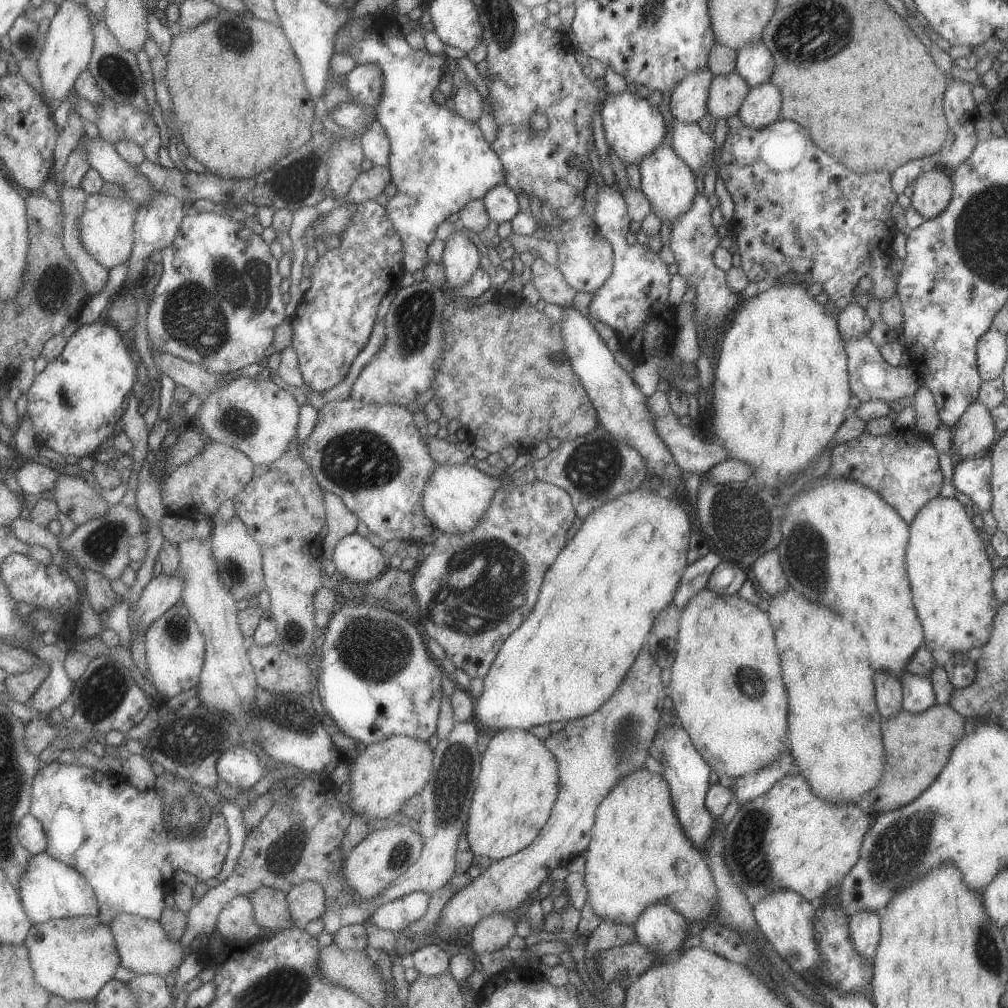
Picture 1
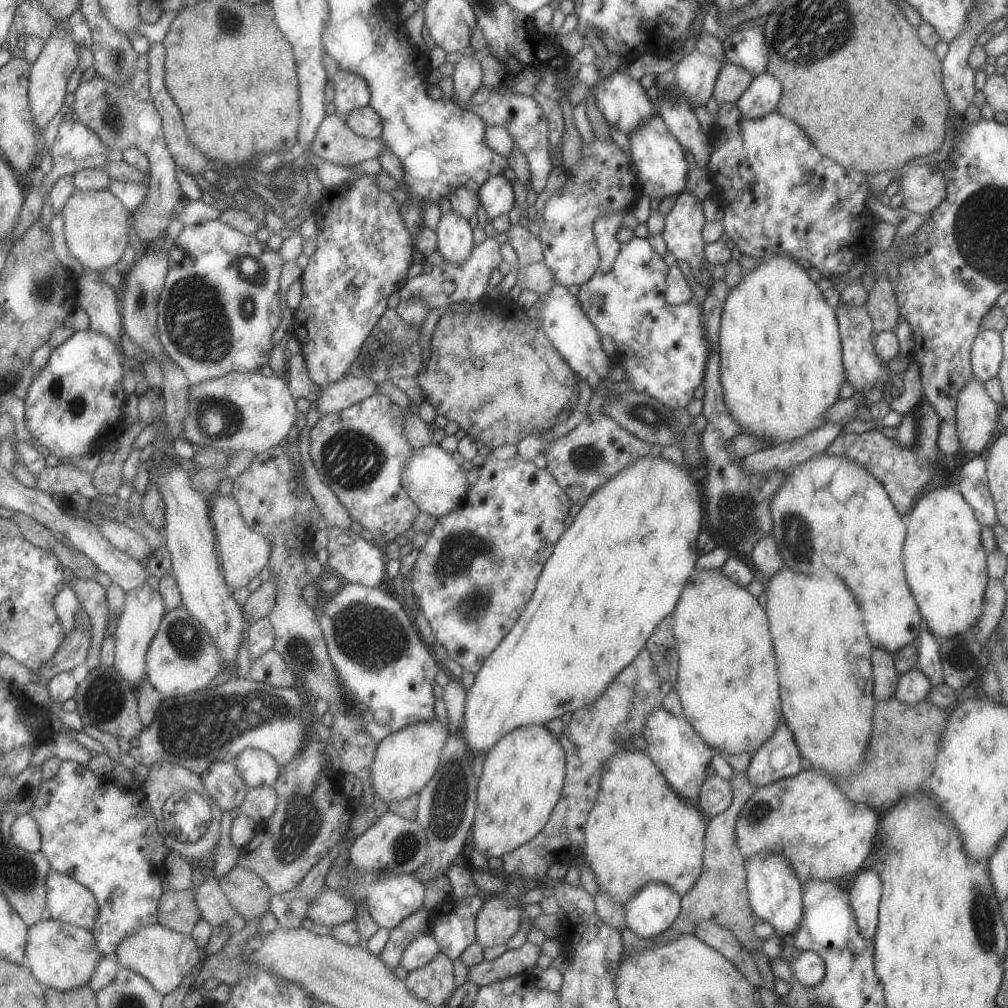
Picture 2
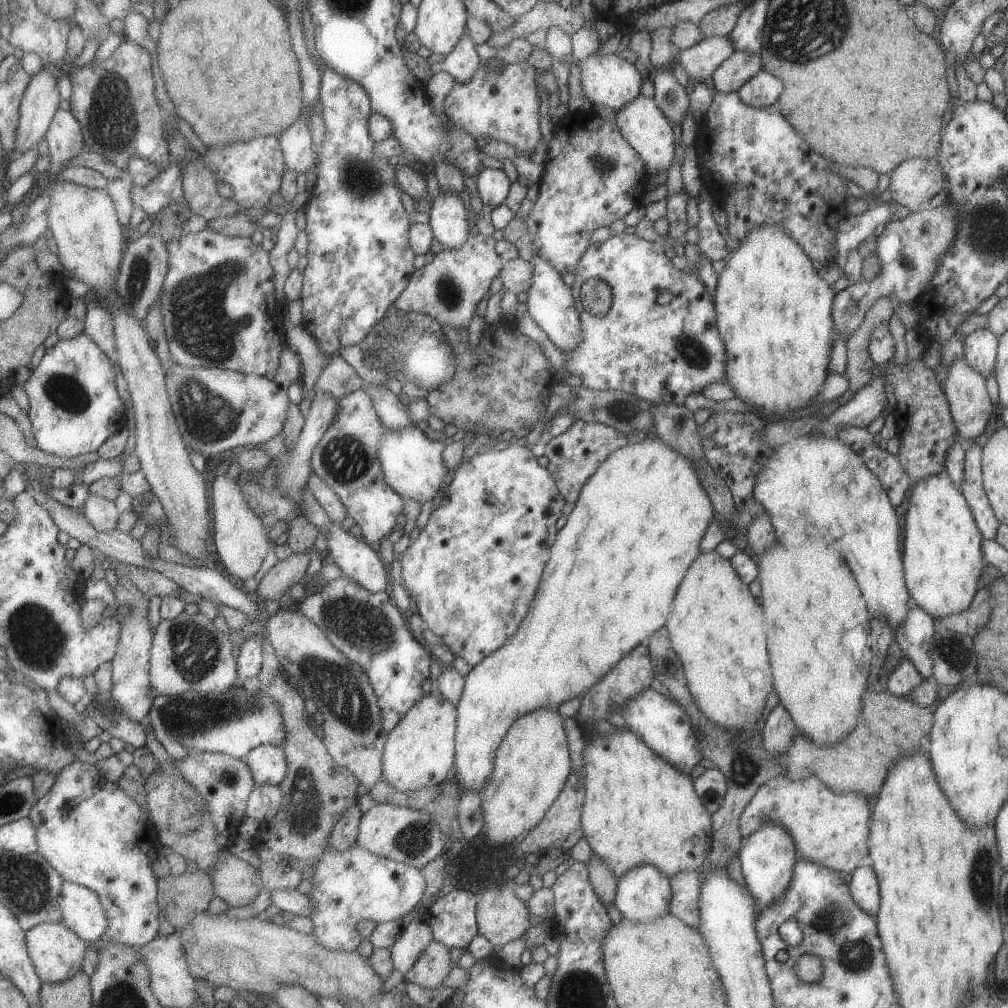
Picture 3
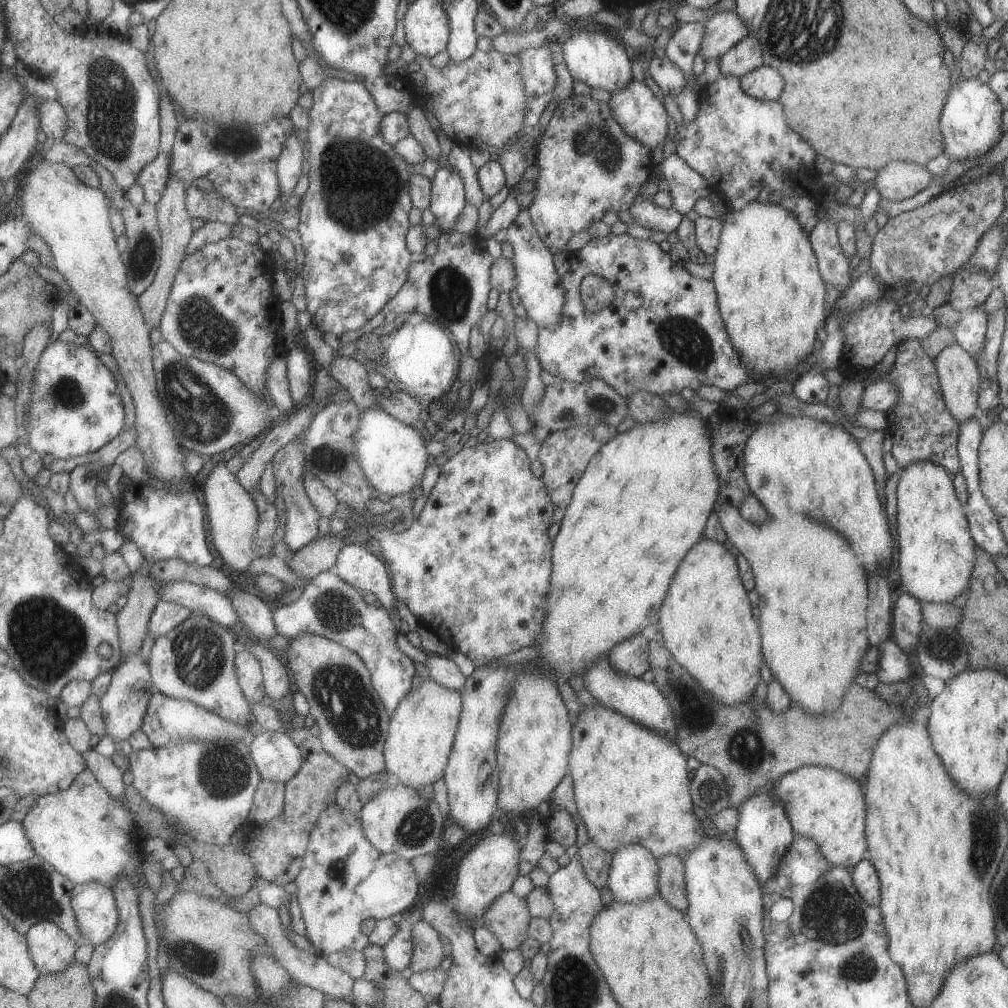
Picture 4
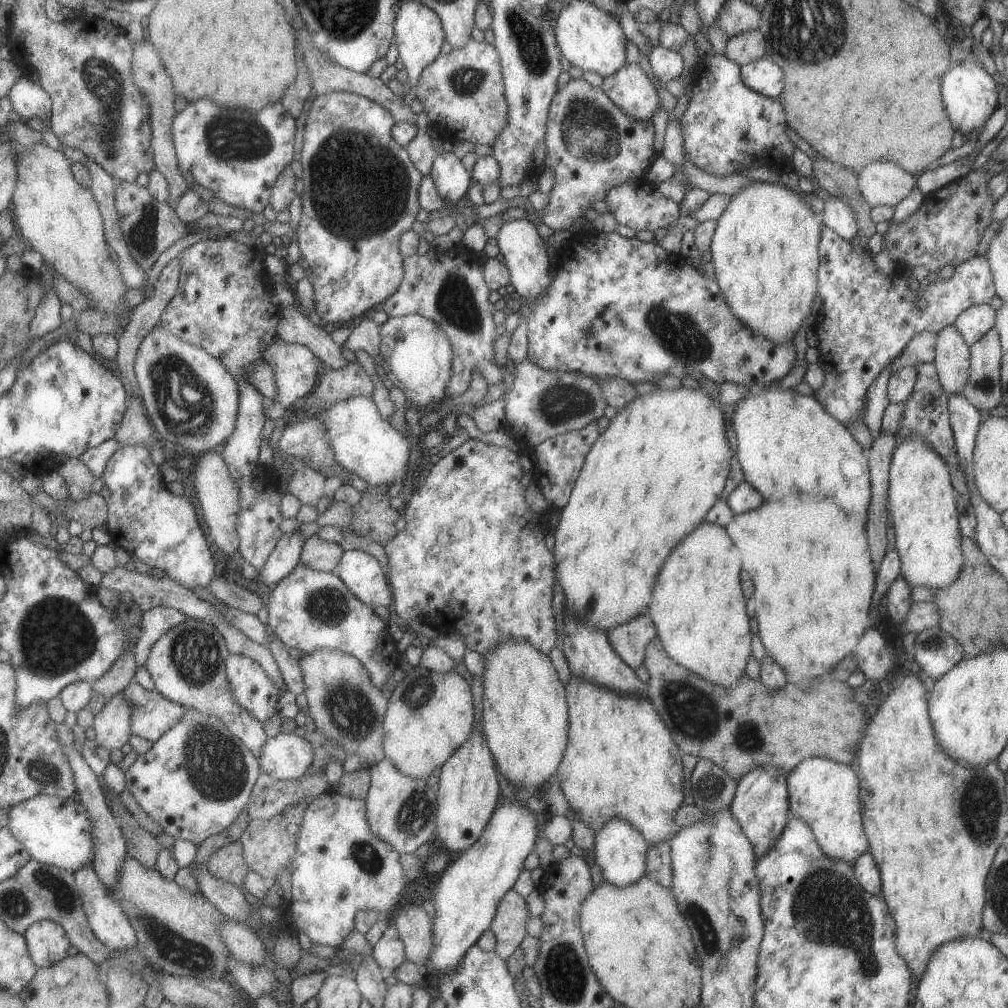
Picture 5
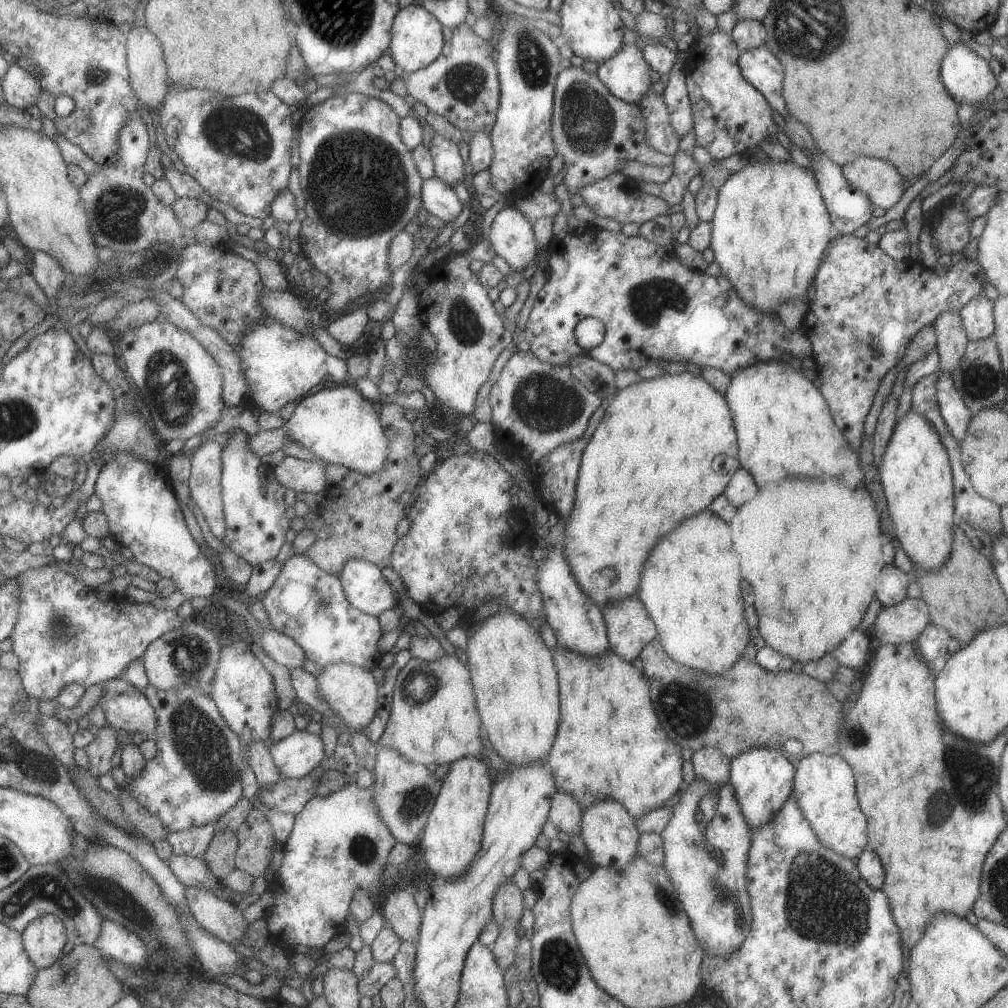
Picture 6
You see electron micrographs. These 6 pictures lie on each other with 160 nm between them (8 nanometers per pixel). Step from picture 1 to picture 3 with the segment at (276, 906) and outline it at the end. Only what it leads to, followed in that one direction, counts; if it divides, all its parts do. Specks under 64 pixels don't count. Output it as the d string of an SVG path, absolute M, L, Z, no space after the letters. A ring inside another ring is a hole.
M227 847L217 854L210 878L214 897L230 907L246 906L263 888L259 873L250 864L231 854Z

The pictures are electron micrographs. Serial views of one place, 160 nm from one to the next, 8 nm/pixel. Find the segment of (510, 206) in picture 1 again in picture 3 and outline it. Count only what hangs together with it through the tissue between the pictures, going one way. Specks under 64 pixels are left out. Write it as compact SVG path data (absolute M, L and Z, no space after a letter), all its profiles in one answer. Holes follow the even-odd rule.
M484 168L474 181L483 205L491 206L493 209L495 206L500 206L504 203L511 183L503 170Z

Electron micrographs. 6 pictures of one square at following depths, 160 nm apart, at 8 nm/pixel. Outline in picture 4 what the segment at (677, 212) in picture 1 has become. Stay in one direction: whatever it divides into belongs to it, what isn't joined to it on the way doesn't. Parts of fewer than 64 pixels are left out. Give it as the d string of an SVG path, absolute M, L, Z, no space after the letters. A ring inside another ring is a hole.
M629 81L624 89L610 96L608 105L611 109L611 116L625 131L625 134L646 146L650 152L657 146L662 148L663 140L668 136L667 114L663 104L655 98L644 82Z

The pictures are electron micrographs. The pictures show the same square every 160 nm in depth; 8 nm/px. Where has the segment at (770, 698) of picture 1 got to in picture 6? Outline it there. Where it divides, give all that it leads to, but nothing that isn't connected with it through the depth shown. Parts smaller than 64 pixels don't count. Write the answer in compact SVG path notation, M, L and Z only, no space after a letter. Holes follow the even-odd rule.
M708 508L679 522L651 548L643 564L635 595L655 624L657 638L669 658L709 675L721 675L728 671L741 657L743 648L751 638L743 616L743 600L739 590L740 558L737 558L738 554L733 550L729 528L731 526L725 520L721 520Z

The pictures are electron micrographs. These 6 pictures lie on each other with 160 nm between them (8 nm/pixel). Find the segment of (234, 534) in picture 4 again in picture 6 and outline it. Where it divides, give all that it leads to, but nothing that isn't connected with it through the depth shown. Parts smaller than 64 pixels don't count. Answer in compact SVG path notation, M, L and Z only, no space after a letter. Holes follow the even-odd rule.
M212 439L195 448L190 461L188 483L190 498L199 508L211 535L219 540L225 536L220 477L222 446Z

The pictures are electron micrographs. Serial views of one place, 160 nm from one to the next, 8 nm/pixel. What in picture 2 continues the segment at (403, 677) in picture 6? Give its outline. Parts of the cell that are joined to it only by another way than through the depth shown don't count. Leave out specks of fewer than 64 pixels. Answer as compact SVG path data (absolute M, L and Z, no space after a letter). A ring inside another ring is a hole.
M434 718L432 721L406 726L380 740L369 767L374 796L389 804L418 794L429 782L430 776L433 776L439 764L441 747L448 734L447 726L441 726Z

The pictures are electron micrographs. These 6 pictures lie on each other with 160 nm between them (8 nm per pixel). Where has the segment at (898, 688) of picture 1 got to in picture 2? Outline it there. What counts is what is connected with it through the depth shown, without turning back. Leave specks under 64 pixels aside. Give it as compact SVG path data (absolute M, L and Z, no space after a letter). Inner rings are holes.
M872 647L869 661L872 677L872 697L875 701L886 701L894 696L898 681L898 672L894 667L891 653Z

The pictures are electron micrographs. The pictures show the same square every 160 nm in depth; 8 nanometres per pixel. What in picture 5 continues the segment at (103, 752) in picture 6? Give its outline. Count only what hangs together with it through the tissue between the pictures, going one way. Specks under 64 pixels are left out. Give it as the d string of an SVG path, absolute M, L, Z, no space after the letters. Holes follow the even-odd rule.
M123 691L116 692L106 699L101 710L94 714L92 722L94 740L99 748L103 747L111 751L120 749L128 742L132 734L130 731L131 711L132 706L126 701Z

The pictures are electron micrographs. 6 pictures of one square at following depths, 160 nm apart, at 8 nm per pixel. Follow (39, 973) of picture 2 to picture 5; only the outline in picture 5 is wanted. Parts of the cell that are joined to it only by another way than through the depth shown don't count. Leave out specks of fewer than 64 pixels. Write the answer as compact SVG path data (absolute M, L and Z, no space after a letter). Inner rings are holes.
M41 919L25 929L27 952L36 968L50 967L67 956L70 942L62 926L56 922Z

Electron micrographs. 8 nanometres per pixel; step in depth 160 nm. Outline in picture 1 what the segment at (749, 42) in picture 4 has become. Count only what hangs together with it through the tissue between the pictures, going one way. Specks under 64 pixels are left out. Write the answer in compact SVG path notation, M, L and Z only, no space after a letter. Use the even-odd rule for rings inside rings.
M736 71L726 75L713 76L708 86L707 114L715 119L722 118L723 120L737 115L748 90L747 83Z

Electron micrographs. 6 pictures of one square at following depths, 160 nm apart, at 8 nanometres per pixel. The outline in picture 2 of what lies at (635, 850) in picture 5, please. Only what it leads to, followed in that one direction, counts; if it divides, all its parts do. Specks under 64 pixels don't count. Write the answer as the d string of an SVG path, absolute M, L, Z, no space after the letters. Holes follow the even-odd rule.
M645 883L624 904L626 928L642 939L657 937L669 928L680 911L680 899L668 886Z

